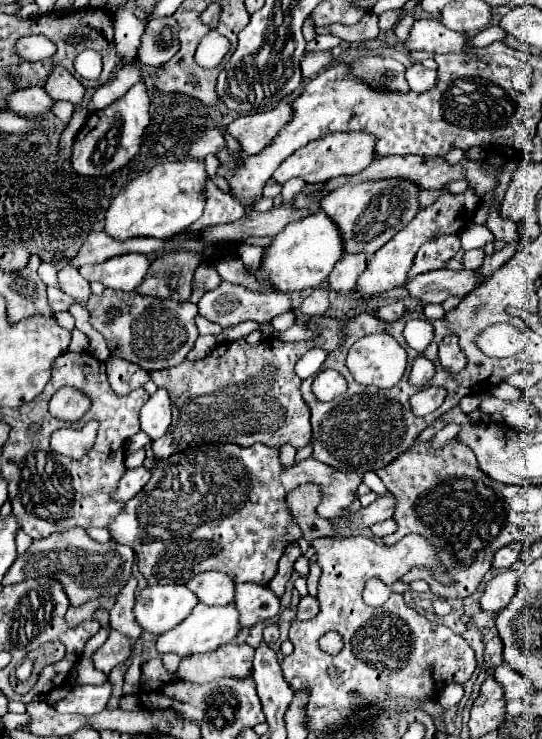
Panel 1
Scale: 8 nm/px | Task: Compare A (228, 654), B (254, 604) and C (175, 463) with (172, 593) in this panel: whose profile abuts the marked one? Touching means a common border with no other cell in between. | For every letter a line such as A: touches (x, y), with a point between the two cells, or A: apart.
A: apart
B: apart
C: touches (167, 583)

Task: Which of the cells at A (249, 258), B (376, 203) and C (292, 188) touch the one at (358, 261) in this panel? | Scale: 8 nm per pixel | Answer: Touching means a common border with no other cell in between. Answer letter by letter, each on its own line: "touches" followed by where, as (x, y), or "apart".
A: apart
B: touches (357, 251)
C: apart

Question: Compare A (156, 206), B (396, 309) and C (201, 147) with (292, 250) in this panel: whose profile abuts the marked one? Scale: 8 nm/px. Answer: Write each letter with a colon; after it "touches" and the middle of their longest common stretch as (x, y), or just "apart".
A: apart
B: apart
C: apart

